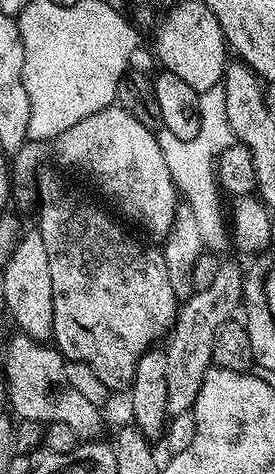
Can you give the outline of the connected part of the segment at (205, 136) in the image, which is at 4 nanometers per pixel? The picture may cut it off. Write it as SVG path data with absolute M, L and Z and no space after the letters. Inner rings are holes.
M223 84L211 87L211 91L218 91L218 99L210 99L210 89L199 94L201 123L194 139L180 142L178 138L172 138L163 127L155 132L160 151L164 154L164 161L167 162L169 175L185 204L192 209L193 217L200 228L202 244L209 252L224 248L228 241L228 231L220 203L222 191L218 186L216 158L234 142L227 123ZM210 107L214 107L214 111L218 111L218 115L222 115L222 119L206 119L206 111L210 111Z

